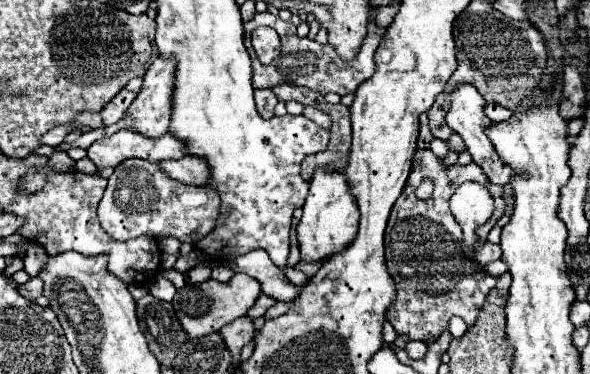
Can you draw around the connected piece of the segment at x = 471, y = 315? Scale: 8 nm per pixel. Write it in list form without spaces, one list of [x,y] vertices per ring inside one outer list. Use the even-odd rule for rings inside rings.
[[[421,115],[421,133],[413,157],[413,169],[401,197],[391,209],[385,231],[385,259],[397,287],[397,301],[387,311],[387,321],[395,327],[397,335],[405,335],[409,341],[425,343],[437,341],[439,335],[449,329],[449,319],[455,315],[461,317],[469,327],[475,325],[487,293],[497,283],[497,277],[489,275],[481,265],[475,265],[469,259],[471,253],[463,249],[463,231],[449,211],[449,197],[465,181],[477,181],[491,191],[493,199],[497,199],[497,213],[491,217],[489,223],[477,229],[477,237],[483,237],[483,241],[487,241],[489,231],[505,213],[503,185],[493,185],[491,181],[487,181],[483,169],[475,163],[469,163],[461,169],[441,165],[429,149],[431,139],[433,135],[429,131],[427,115]],[[425,177],[433,179],[435,191],[431,199],[421,201],[415,197],[415,189]]]

